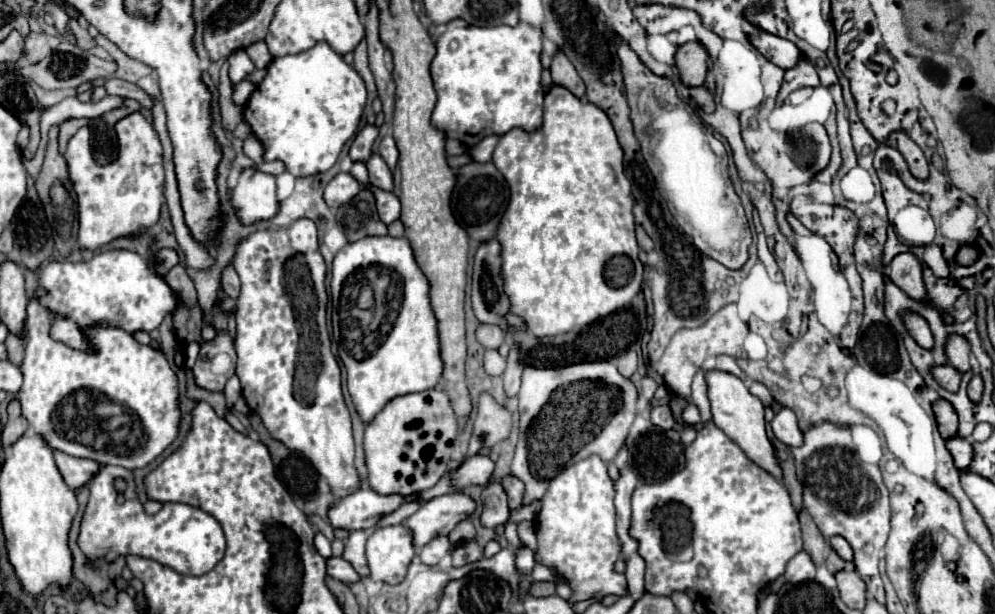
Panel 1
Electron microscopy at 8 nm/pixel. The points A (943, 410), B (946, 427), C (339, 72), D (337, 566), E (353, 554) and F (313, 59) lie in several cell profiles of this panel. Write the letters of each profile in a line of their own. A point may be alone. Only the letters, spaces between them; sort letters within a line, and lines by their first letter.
A B
C F
D
E

